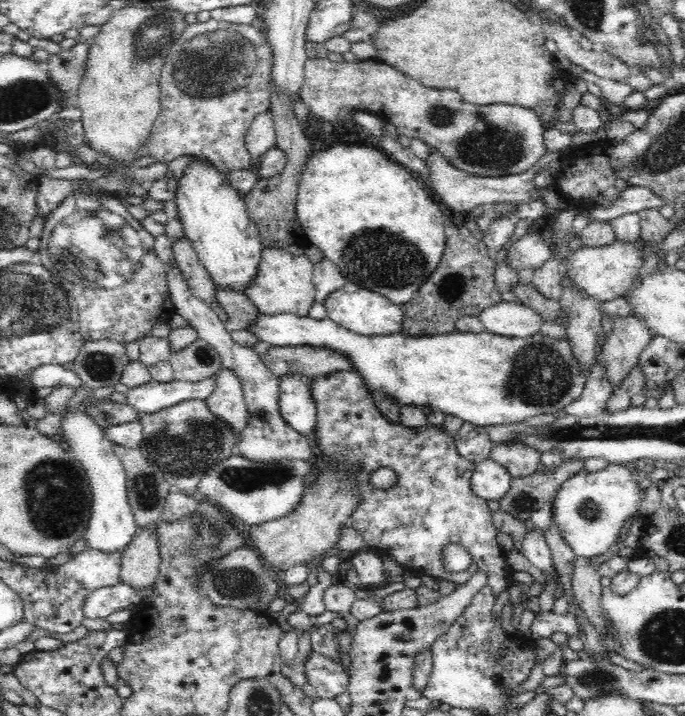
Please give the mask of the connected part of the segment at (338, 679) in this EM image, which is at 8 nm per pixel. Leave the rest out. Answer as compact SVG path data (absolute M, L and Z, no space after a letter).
M313 651L305 659L305 675L307 682L316 688L319 699L336 699L340 694L347 693L349 676L344 666L320 652Z

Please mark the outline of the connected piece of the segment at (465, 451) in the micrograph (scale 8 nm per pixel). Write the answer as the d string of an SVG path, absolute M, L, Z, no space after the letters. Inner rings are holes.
M464 422L454 439L460 457L464 457L474 464L489 459L492 451L492 441L489 440L488 432L485 432L484 427L476 427Z

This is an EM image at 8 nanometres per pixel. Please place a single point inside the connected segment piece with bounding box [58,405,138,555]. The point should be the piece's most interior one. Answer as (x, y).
(111, 528)

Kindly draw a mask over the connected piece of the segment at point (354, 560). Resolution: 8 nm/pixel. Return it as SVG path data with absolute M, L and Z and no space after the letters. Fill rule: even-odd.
M365 549L351 554L348 561L360 578L361 588L373 590L387 585L388 574L384 571L381 556L372 554L368 549Z

